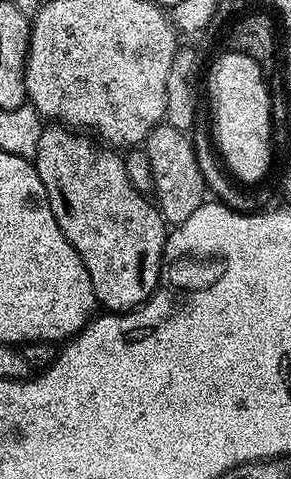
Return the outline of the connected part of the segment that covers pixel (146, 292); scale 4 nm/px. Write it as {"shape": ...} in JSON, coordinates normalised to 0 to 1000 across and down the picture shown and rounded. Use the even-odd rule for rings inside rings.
{"shape":[[[158,263],[144,269],[137,305],[124,313],[110,340],[117,353],[137,363],[137,380],[151,380],[151,397],[165,405],[172,436],[192,455],[192,463],[206,472],[206,480],[227,491],[234,505],[247,505],[247,514],[275,530],[275,539],[302,564],[302,580],[316,580],[316,605],[323,608],[326,628],[333,628],[347,641],[354,635],[354,645],[361,645],[364,651],[447,651],[460,643],[488,641],[488,637],[512,626],[515,616],[543,601],[543,576],[553,570],[557,524],[570,520],[577,470],[570,461],[557,457],[557,445],[543,441],[540,432],[533,432],[491,403],[474,401],[467,388],[443,378],[423,328],[375,305],[340,305],[306,282],[271,280],[265,273],[244,271],[223,263]]]}

